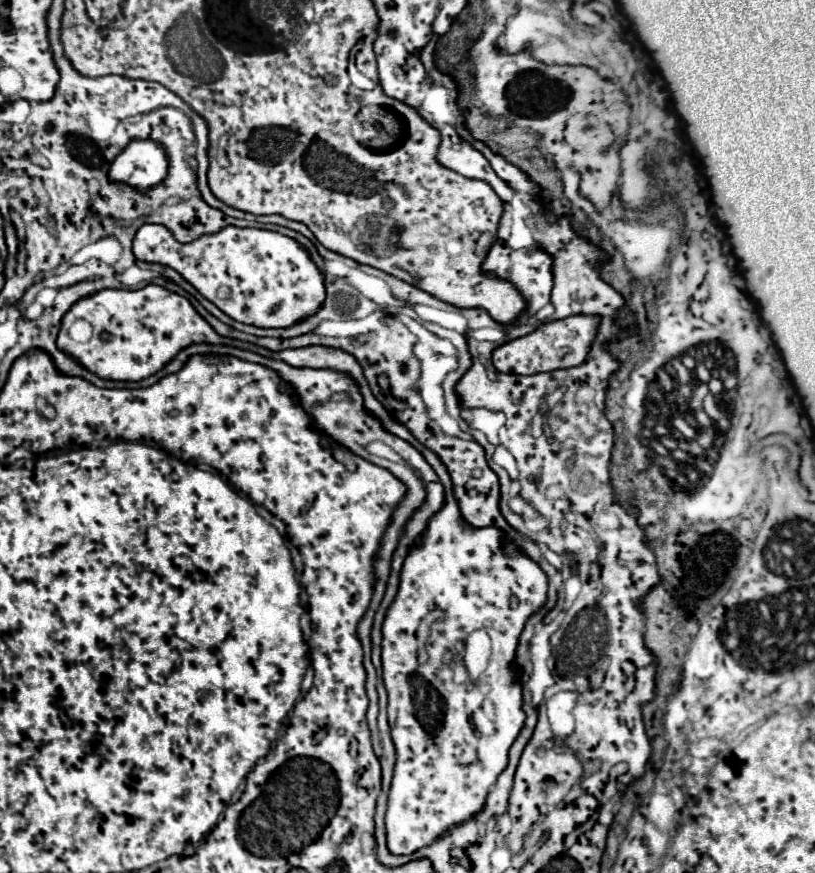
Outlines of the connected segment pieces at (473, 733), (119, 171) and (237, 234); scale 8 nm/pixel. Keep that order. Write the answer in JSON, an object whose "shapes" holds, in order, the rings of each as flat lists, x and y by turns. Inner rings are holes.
{"shapes":[[[423,453,423,457,445,485,445,505,439,515,431,517,423,535,423,545,413,547,405,559,397,599,389,607,383,623,383,681,389,695,389,727,397,749,389,807,385,815,387,849,393,855,411,855,421,847,429,847,429,843,441,839,449,827,467,823,477,815,477,811,481,811,481,807,485,807,489,789,503,771,503,757,509,757,509,747,525,725,523,673,521,669,511,669,511,663,515,661,523,625,547,603,547,575,539,563,529,559,515,543,507,543,501,529,475,529,457,519,461,517,461,511,453,495,453,483,447,467,433,453],[431,611,443,611,443,619,431,623,431,631,425,641,429,659,427,663,419,663,415,655,415,633,421,619],[475,629,485,629,489,633,493,641,491,661,473,685,457,685,451,681,451,669,445,669,439,659,445,649,455,649,455,641,465,639]],[[153,139,131,141,113,161,109,181,125,183,135,191,149,191,165,181,169,173,169,157,161,143]],[[143,225,133,239,133,255,141,261,161,263,183,275,203,297,215,303,221,311,241,323,255,327,285,329,315,315,325,303,325,275,313,263,309,251,291,237,267,229,225,227,213,235,201,235,197,241,181,245,163,225]]]}

